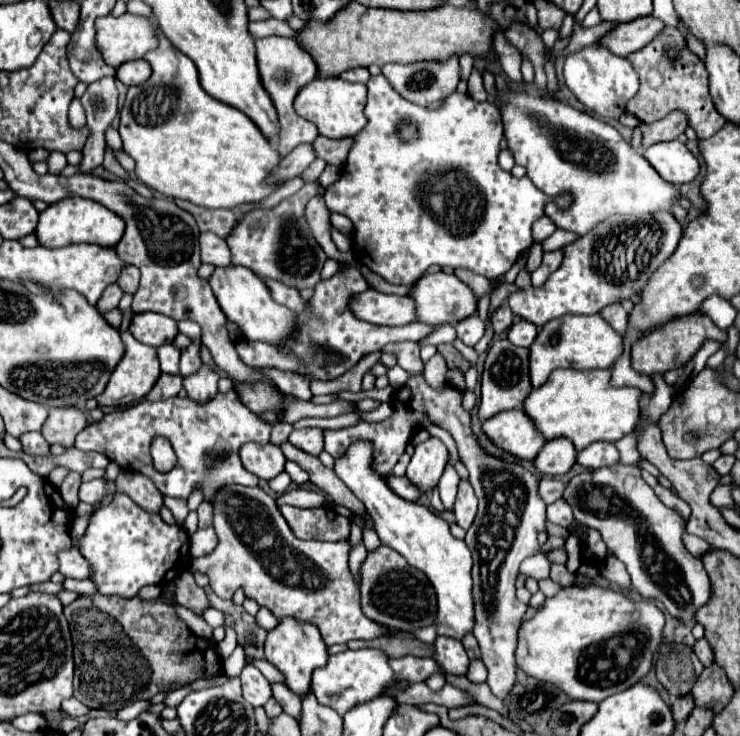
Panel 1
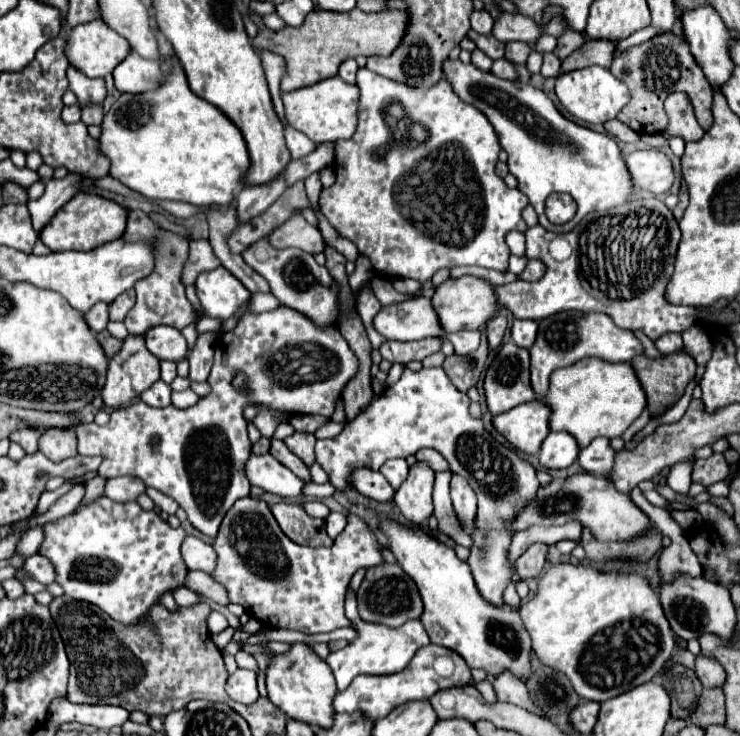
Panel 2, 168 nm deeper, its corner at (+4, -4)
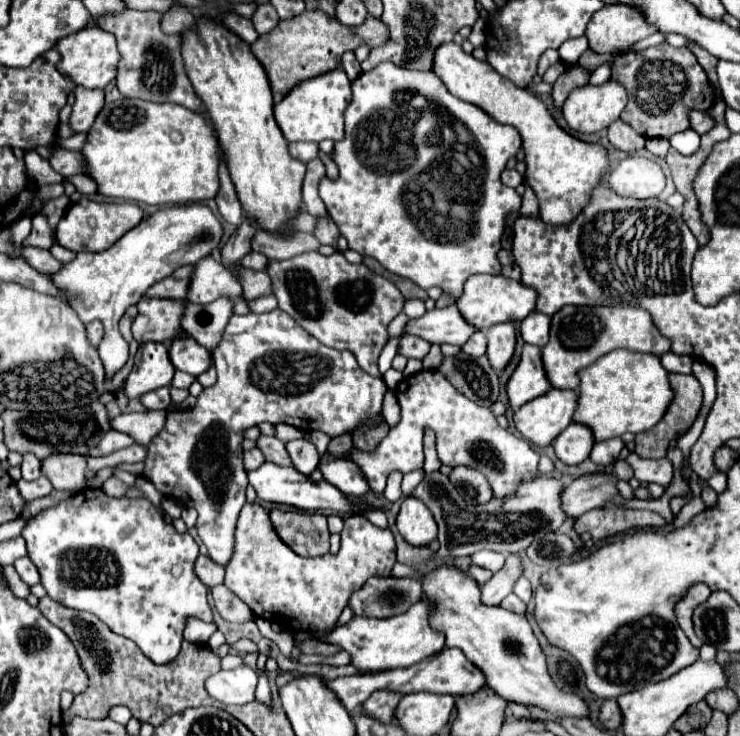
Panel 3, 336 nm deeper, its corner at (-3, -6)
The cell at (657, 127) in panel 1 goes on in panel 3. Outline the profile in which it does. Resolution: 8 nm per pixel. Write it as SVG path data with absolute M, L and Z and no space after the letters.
M694 110L694 112L690 112L690 126L698 134L706 134L708 130L712 130L714 118L710 116L710 112L698 112L698 110Z

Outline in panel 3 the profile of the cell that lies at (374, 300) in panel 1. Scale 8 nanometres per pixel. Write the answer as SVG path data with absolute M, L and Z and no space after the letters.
M452 304L442 310L428 310L422 318L410 320L406 324L406 332L424 338L430 344L464 346L466 340L476 332L476 328L468 324L458 312L458 306Z

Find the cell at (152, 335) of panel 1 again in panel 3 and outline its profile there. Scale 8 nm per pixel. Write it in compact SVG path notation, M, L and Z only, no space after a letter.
M174 340L170 346L170 360L172 364L182 370L190 372L192 376L200 376L212 366L212 356L202 348L196 340Z

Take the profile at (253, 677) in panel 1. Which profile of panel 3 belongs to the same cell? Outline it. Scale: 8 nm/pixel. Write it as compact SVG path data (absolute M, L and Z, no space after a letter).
M248 666L220 670L206 680L206 690L222 704L248 704L254 700L258 674Z

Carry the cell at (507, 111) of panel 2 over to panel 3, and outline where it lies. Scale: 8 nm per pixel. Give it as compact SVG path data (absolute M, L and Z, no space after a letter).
M446 42L434 50L432 72L444 82L444 86L460 100L480 106L502 124L512 124L522 136L522 148L526 152L526 174L532 190L536 190L540 202L540 216L550 224L566 224L574 220L594 186L606 176L608 154L598 144L586 144L566 134L550 116L542 100L524 88L518 88L508 78L500 76L488 62L476 60L466 54L458 44Z

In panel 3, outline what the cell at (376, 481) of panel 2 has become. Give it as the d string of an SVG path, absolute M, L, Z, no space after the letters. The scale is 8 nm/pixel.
M330 460L324 464L320 462L318 470L322 472L326 482L336 486L346 496L364 496L366 492L370 492L370 488L366 488L366 478L362 476L362 470L354 462L348 460Z

